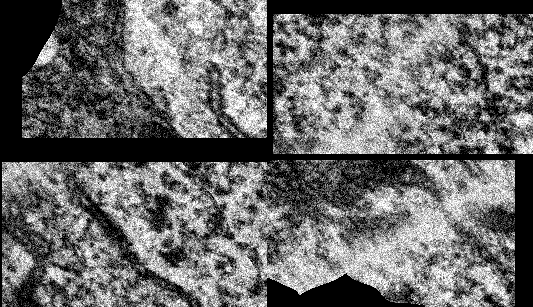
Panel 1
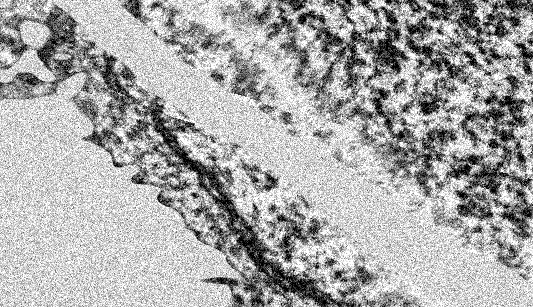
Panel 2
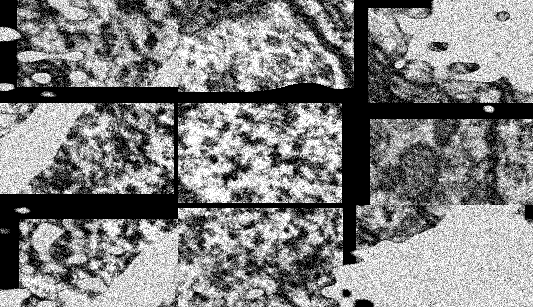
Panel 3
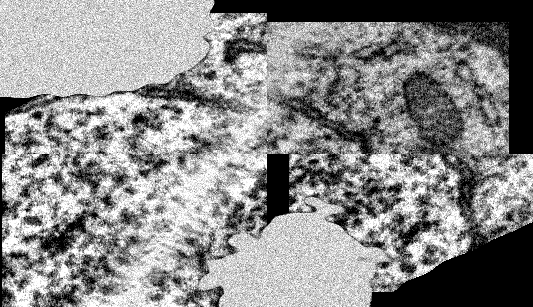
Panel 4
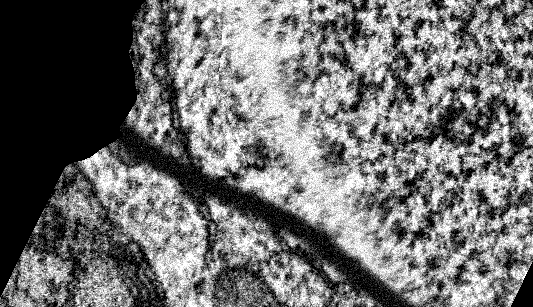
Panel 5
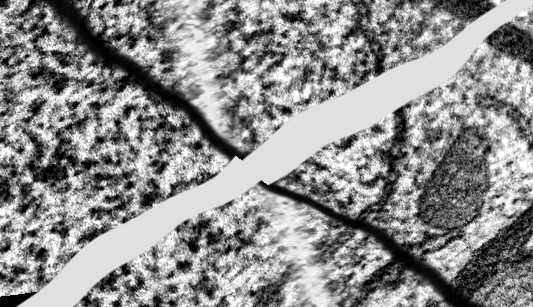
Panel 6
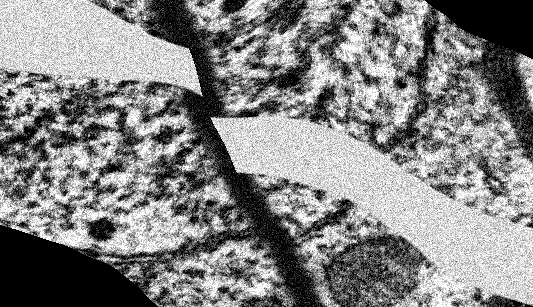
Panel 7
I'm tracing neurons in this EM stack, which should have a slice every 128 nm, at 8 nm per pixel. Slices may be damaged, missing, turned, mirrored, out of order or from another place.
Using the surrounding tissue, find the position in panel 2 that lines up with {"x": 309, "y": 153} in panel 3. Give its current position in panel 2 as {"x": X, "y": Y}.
{"x": 492, "y": 236}

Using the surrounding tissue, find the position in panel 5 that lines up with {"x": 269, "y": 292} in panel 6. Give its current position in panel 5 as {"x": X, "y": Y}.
{"x": 159, "y": 94}

